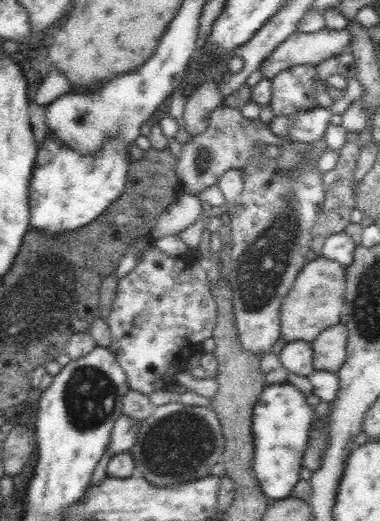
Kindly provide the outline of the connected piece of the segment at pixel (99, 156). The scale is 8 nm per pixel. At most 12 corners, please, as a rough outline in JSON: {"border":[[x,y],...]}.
{"border":[[49,134],[28,199],[42,236],[87,226],[125,188],[121,138],[83,155]]}

